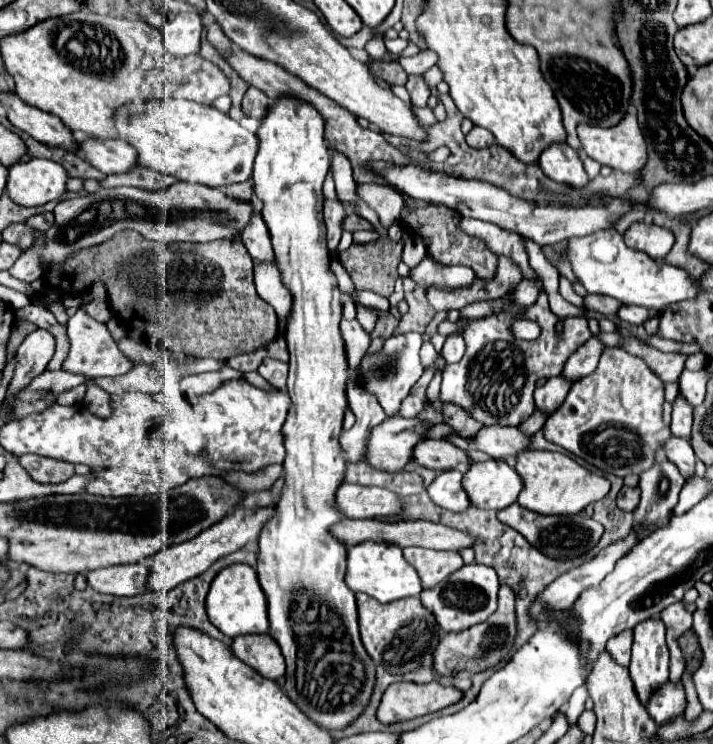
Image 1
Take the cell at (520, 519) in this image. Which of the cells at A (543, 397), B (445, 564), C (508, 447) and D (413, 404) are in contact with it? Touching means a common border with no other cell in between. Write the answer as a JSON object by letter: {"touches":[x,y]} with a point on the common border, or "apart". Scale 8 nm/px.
{"A":"apart","B":"apart","C":"apart","D":"apart"}

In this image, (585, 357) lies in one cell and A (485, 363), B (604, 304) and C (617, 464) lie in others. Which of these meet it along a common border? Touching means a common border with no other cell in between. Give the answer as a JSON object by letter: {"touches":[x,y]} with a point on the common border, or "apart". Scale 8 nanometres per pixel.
{"A":{"touches":[572,353]},"B":"apart","C":{"touches":[594,369]}}

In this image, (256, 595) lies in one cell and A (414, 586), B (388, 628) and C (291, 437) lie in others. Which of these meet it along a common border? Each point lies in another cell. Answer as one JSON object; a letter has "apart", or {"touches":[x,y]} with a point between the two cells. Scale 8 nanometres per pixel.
{"A":"apart","B":"apart","C":{"touches":[265,599]}}

